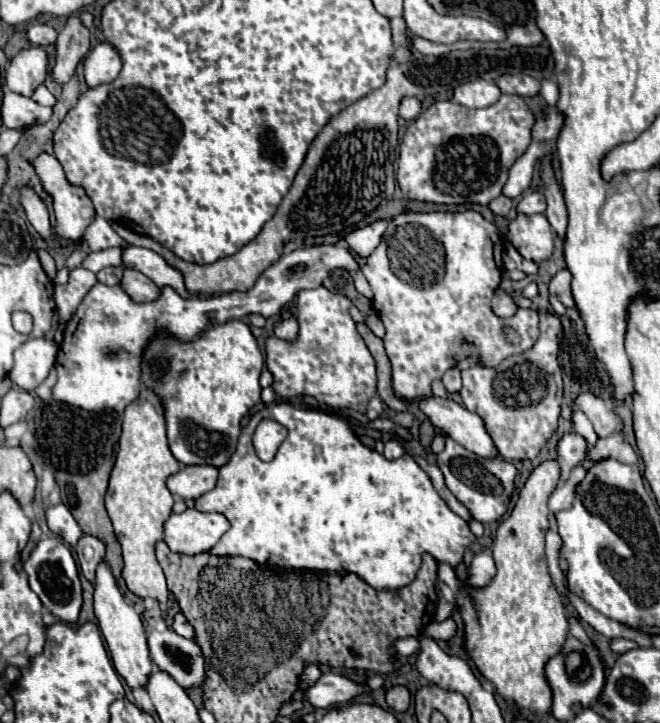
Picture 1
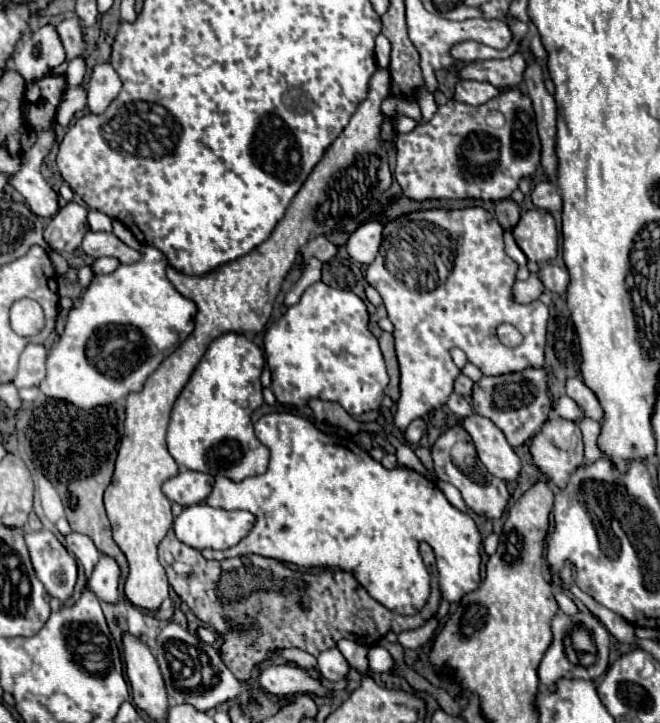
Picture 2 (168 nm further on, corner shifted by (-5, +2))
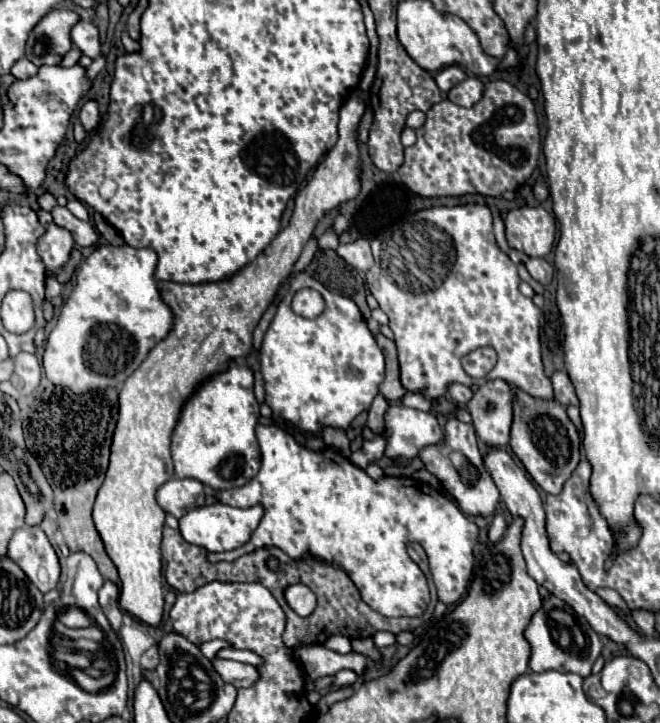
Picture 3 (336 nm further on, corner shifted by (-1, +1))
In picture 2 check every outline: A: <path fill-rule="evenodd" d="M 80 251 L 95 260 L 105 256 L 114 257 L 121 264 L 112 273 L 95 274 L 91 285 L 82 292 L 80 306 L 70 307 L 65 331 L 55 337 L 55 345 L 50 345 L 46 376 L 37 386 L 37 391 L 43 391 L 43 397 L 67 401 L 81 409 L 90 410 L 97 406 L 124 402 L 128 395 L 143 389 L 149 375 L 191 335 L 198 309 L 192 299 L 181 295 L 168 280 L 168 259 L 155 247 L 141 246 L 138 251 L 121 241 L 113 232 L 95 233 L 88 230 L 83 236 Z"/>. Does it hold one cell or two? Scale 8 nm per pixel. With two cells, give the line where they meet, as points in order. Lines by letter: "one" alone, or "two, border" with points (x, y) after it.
A: two, border (140, 249), (142, 256), (138, 260), (121, 264)

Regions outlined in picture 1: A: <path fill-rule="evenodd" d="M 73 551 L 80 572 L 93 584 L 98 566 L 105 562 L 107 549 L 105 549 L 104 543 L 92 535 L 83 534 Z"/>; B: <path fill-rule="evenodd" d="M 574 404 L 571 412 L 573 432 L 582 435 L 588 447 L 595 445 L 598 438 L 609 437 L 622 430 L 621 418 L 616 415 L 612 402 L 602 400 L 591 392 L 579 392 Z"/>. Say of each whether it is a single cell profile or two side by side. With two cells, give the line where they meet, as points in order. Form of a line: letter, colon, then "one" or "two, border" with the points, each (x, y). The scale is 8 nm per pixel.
A: one
B: two, border (575, 408), (585, 415), (598, 437)

